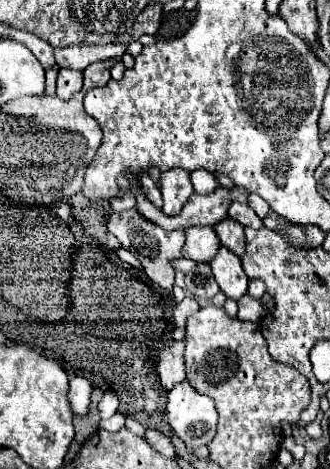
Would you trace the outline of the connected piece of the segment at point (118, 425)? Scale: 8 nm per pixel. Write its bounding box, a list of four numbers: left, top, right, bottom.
[98,412,124,433]

